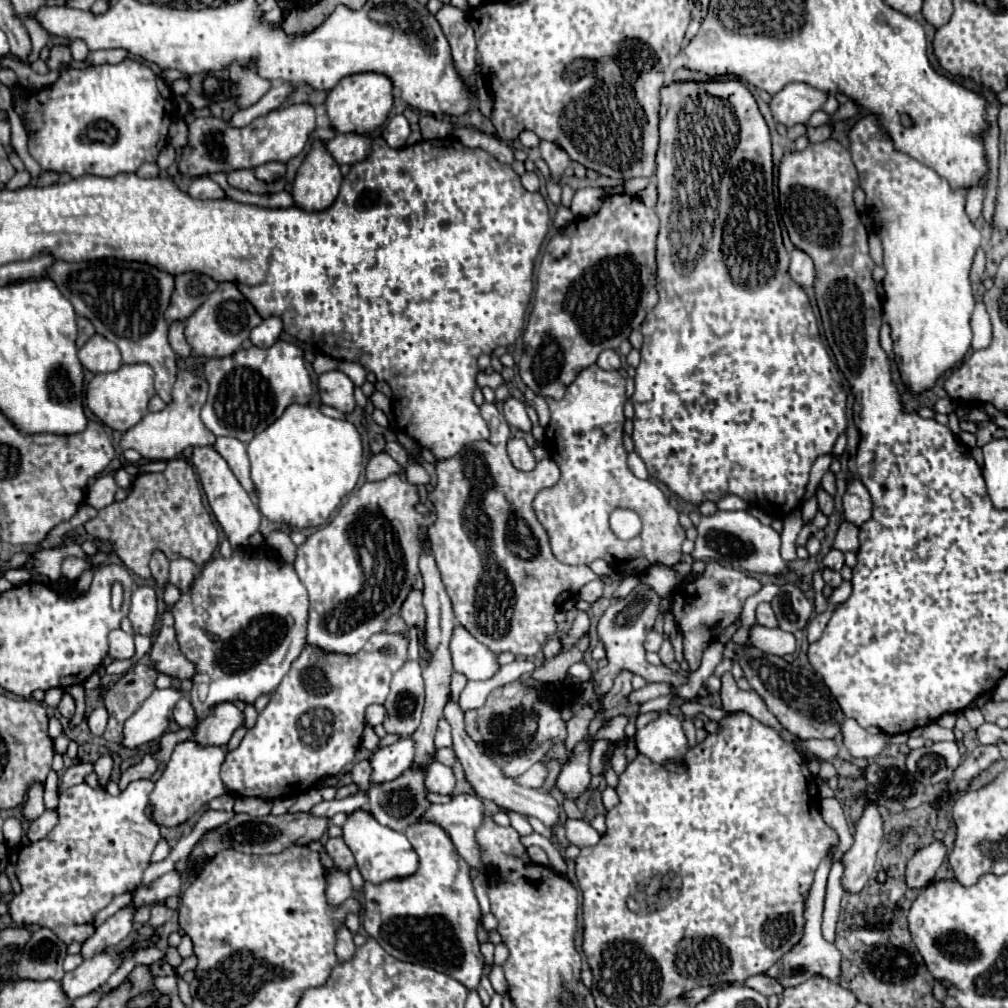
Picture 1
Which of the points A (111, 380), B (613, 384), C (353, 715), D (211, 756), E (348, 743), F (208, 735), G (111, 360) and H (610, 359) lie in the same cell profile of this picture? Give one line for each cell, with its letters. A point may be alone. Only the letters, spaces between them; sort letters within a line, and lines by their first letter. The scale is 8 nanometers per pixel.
A
B
C E
D
F
G
H

